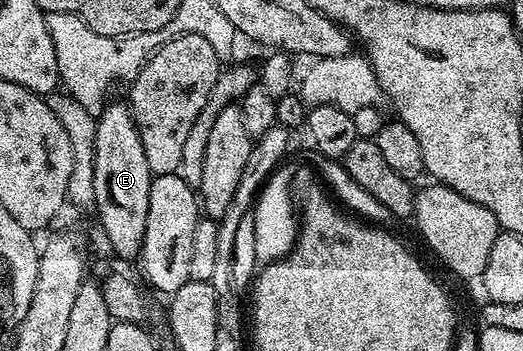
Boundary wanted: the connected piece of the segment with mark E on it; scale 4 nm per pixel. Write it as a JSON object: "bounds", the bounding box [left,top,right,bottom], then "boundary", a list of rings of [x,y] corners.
{"bounds":[93,101,151,259],"boundary":[[[107,101],[102,113],[96,118],[96,156],[94,157],[94,183],[96,184],[96,192],[94,193],[93,209],[98,210],[98,222],[102,225],[102,230],[106,233],[106,242],[114,249],[114,254],[118,258],[134,258],[137,259],[142,252],[142,241],[144,240],[144,228],[148,224],[148,192],[150,191],[151,172],[148,168],[148,159],[144,156],[144,144],[140,144],[140,132],[136,132],[136,124],[130,115],[130,107],[125,101],[114,102]]]}

